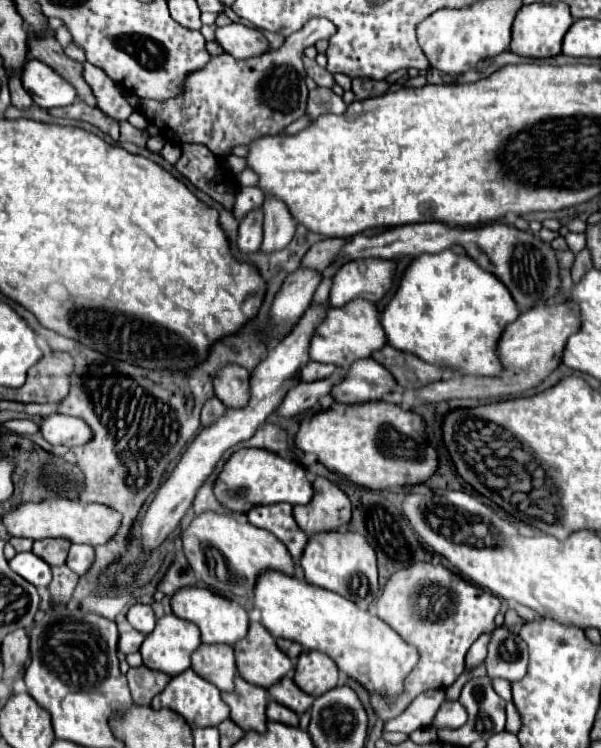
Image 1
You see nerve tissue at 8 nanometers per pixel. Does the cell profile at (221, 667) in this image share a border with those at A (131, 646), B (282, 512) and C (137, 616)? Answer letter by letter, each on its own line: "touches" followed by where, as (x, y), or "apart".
A: apart
B: apart
C: apart

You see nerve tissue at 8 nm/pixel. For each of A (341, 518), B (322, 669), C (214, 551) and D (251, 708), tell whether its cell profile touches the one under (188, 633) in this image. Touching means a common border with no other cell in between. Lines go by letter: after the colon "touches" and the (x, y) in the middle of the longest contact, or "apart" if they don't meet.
A: apart
B: apart
C: apart
D: apart

